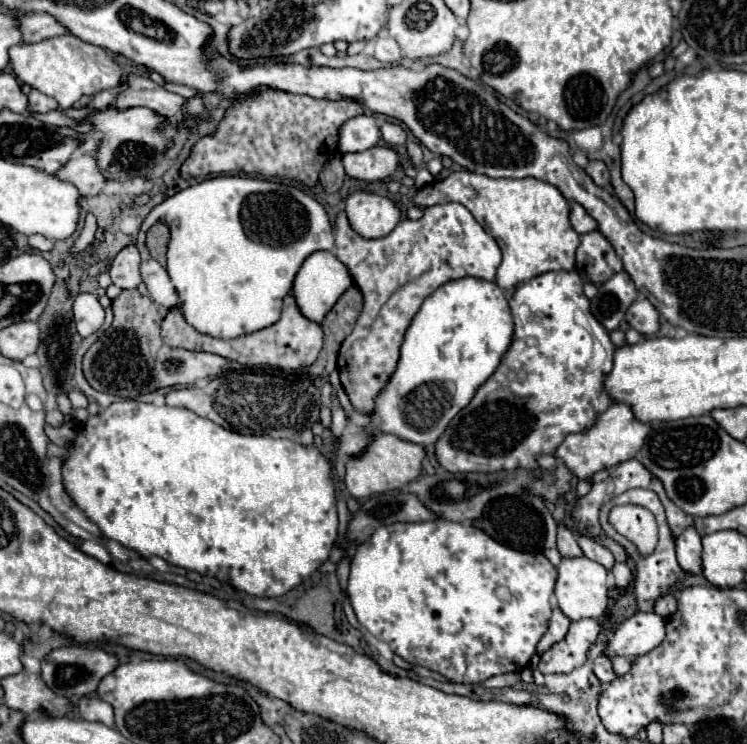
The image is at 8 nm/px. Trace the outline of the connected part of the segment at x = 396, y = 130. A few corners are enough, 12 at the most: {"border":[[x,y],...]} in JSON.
{"border":[[385,122],[381,138],[391,146],[405,144],[405,130]]}

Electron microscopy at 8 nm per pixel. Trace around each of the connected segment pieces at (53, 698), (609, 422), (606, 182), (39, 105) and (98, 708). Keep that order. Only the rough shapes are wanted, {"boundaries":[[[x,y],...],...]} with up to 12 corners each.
{"boundaries":[[[41,674],[1,680],[5,704],[23,714],[63,718],[69,698],[55,694]],[[615,402],[557,450],[579,480],[641,450],[651,424]],[[589,162],[587,174],[601,188],[611,188],[605,162]],[[31,90],[27,110],[33,114],[57,110],[57,100]],[[83,696],[77,712],[83,720],[115,726],[113,706]]]}

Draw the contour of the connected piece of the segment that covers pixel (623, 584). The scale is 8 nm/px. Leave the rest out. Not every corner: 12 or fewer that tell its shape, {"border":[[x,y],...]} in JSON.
{"border":[[621,562],[613,566],[619,588],[633,580],[631,568]]}

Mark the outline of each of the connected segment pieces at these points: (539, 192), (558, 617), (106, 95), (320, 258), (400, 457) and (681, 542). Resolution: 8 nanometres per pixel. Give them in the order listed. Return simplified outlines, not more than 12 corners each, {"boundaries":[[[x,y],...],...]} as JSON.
{"boundaries":[[[461,170],[419,188],[419,208],[477,202],[507,290],[575,268],[571,208],[537,178]],[[559,608],[553,610],[549,630],[537,644],[537,654],[547,652],[567,636],[569,620]],[[120,82],[110,90],[97,93],[87,105],[89,108],[105,109],[116,96],[126,90]],[[313,252],[297,272],[293,296],[321,322],[353,284],[331,252]],[[377,434],[349,458],[353,498],[409,486],[421,476],[425,448]],[[691,526],[677,540],[677,562],[689,576],[703,574],[701,536]]]}

